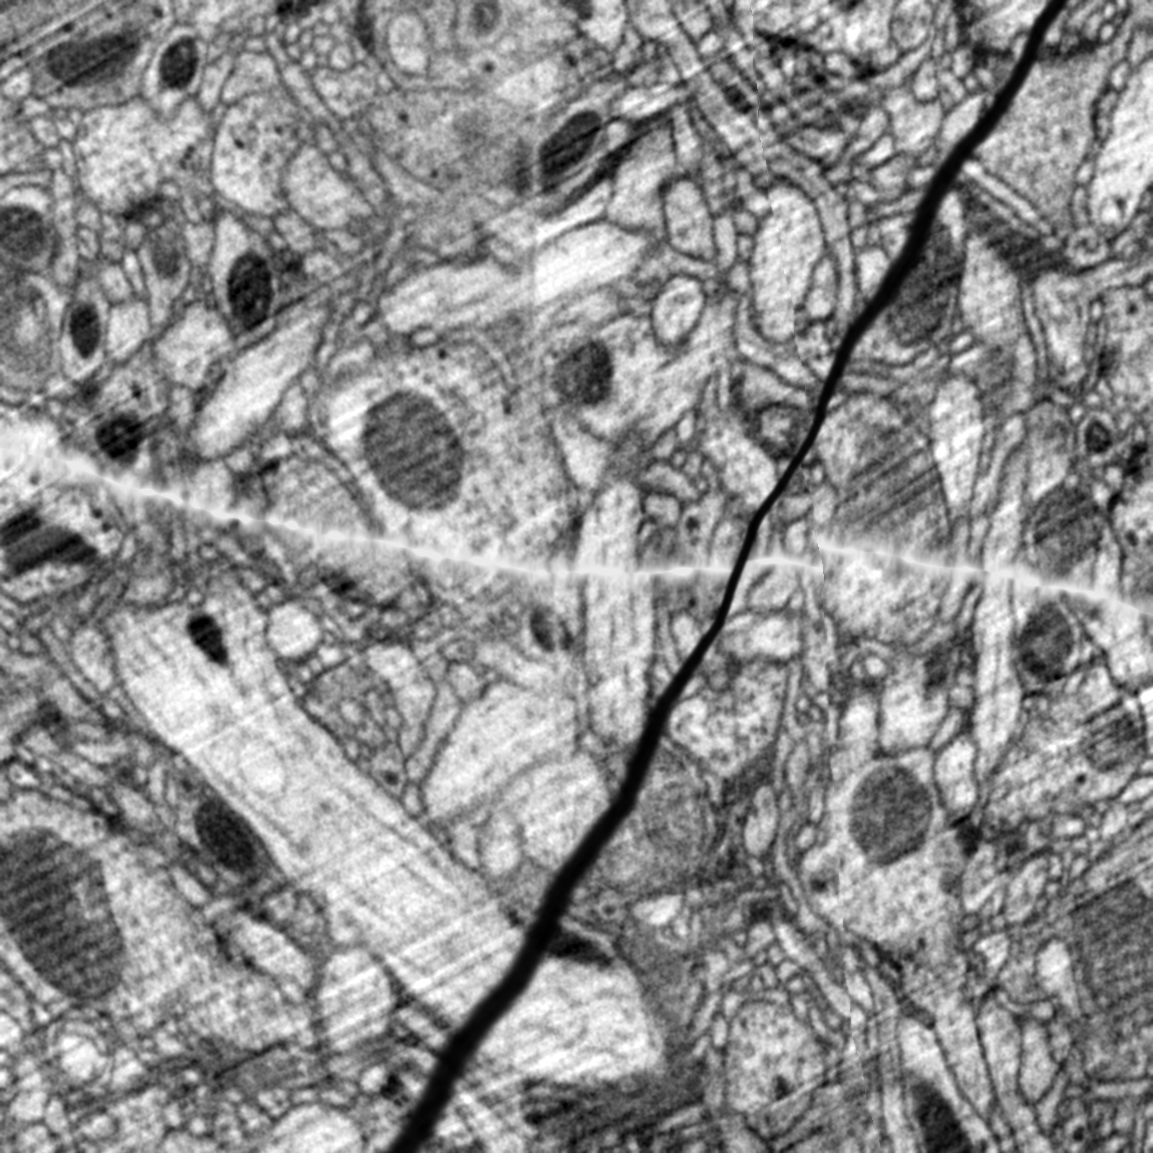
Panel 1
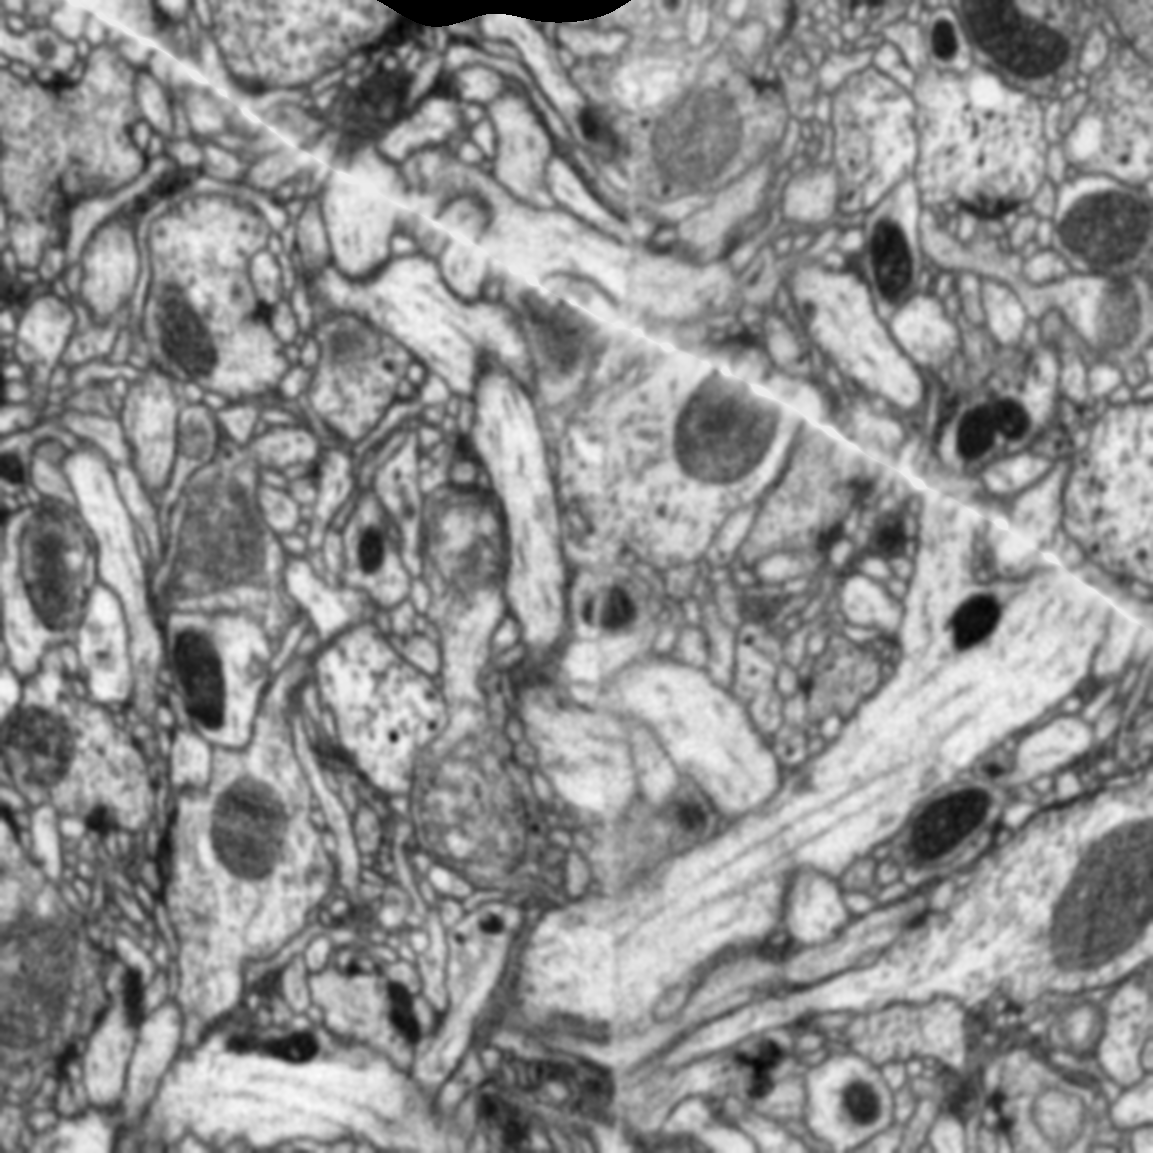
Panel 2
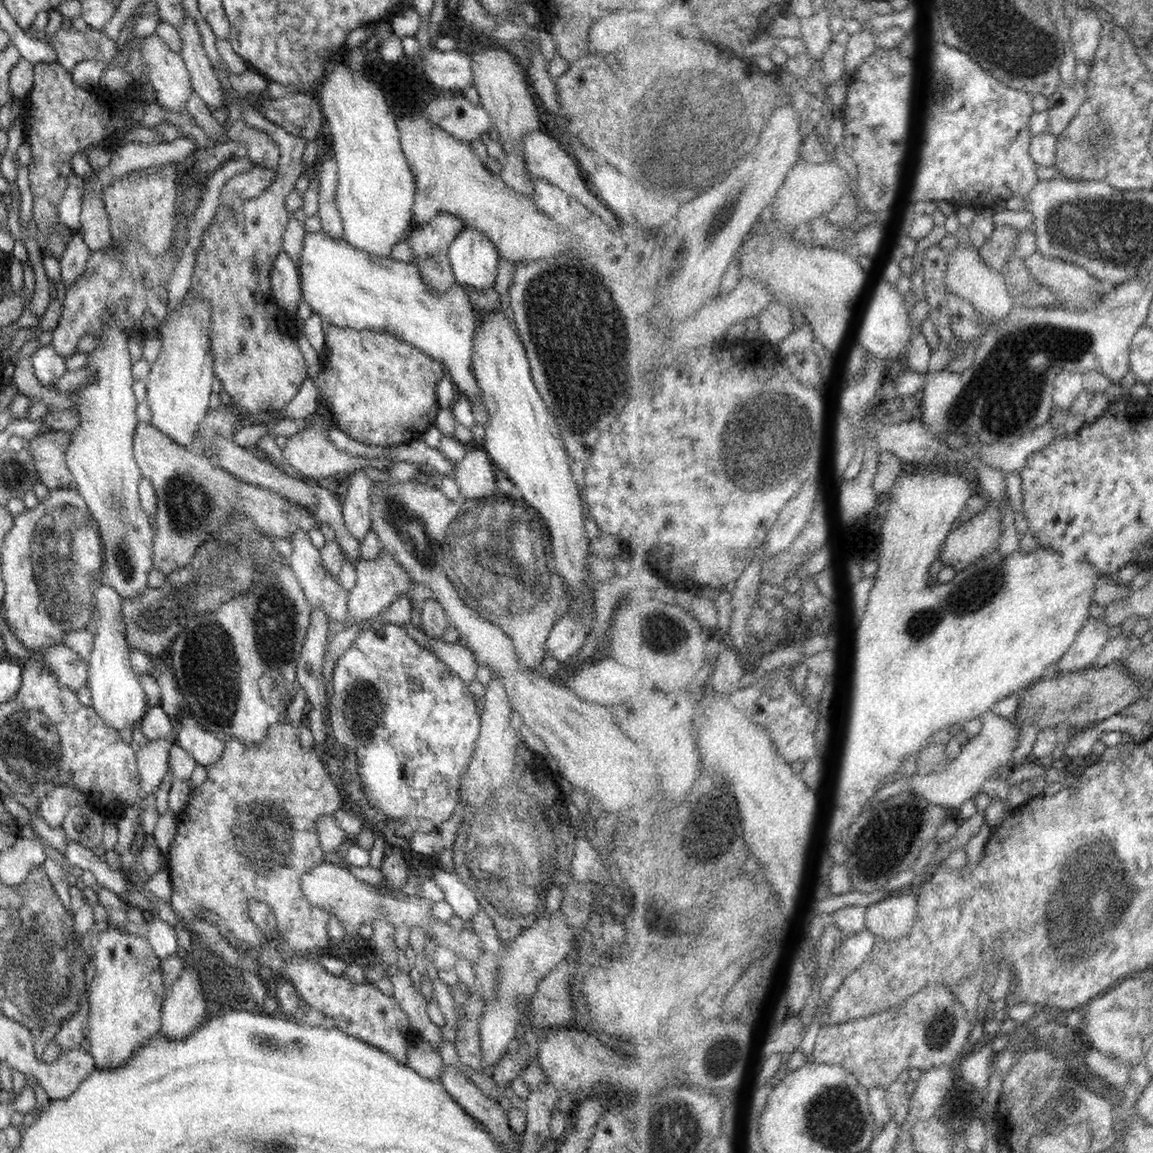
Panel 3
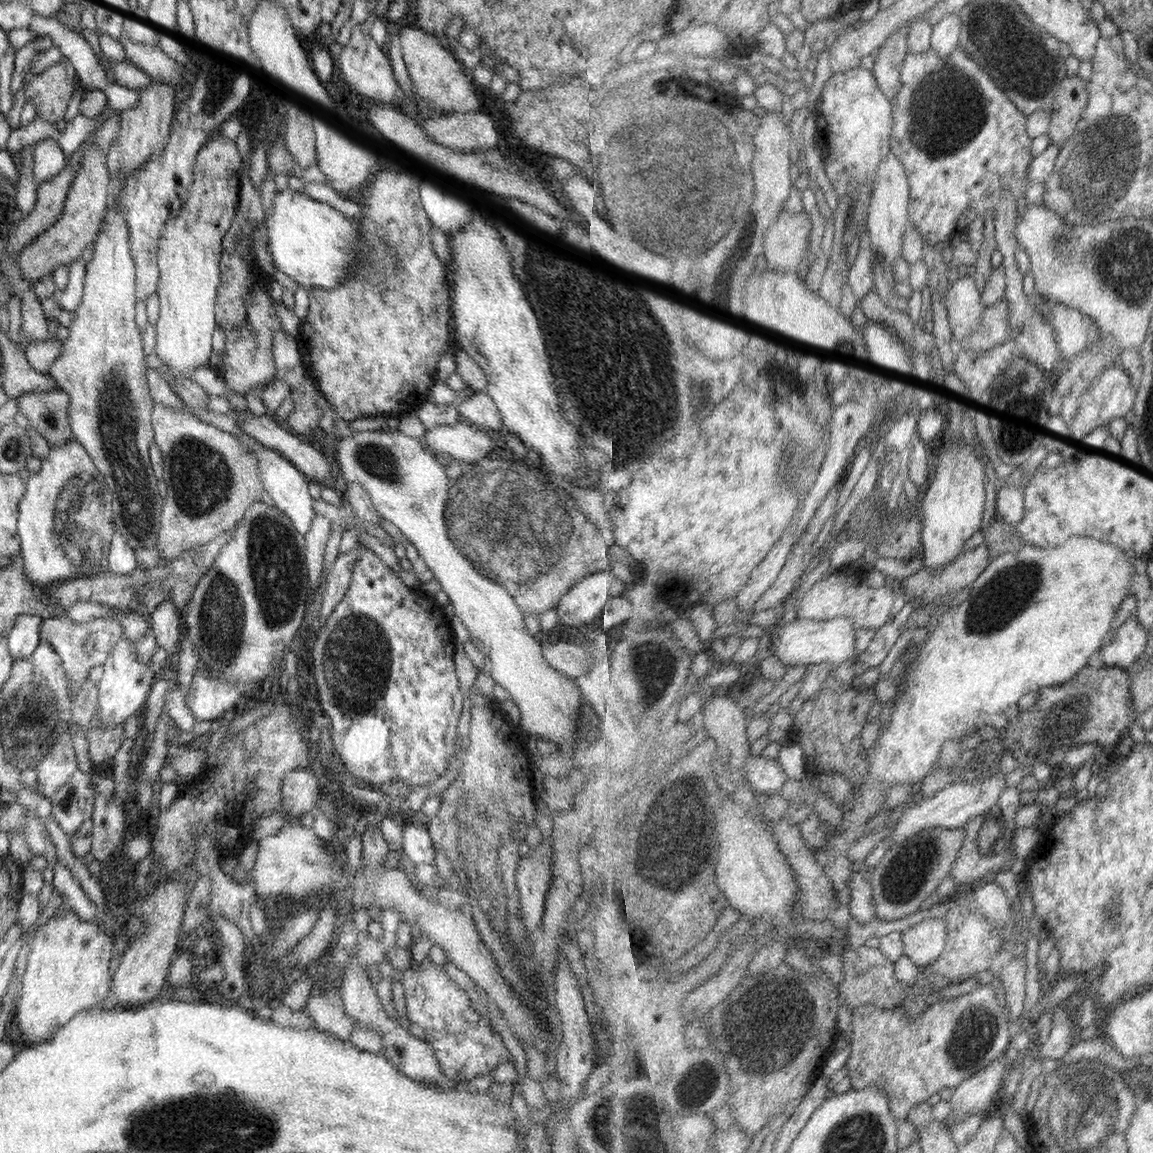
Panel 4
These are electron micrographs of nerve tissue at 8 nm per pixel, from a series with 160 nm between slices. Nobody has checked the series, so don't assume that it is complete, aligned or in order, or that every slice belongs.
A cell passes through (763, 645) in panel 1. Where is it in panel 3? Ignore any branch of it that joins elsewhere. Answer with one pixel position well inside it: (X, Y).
(320, 590)

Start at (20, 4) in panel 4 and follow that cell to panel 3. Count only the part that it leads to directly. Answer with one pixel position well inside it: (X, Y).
(0, 67)

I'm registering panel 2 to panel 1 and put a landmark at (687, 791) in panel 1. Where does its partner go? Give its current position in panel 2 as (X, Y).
(429, 776)

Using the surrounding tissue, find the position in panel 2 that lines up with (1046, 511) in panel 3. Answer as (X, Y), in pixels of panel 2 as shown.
(1081, 523)

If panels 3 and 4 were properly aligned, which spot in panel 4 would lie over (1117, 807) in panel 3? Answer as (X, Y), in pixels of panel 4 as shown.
(1152, 807)

